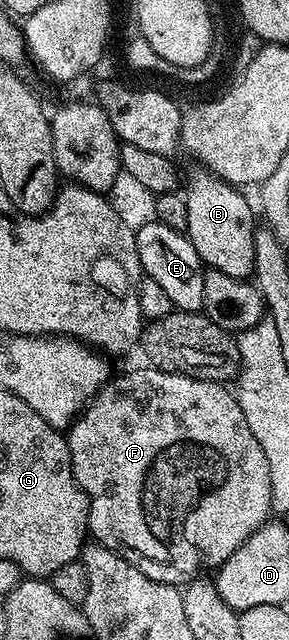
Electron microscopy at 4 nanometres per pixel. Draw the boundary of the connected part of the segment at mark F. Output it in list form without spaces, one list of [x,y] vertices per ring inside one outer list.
[[[142,365],[138,371],[129,371],[126,375],[110,378],[109,382],[97,392],[95,398],[67,428],[71,465],[77,483],[85,490],[89,498],[89,529],[92,536],[101,546],[119,553],[135,569],[147,573],[155,581],[185,585],[198,578],[204,567],[216,569],[227,562],[231,553],[258,531],[270,518],[271,505],[271,469],[267,465],[267,457],[263,449],[259,449],[259,441],[255,441],[255,433],[247,425],[247,417],[243,417],[243,409],[237,404],[236,394],[224,383],[212,383],[195,377],[187,377],[179,373],[167,373],[157,367]]]

